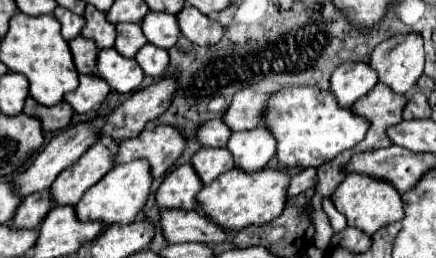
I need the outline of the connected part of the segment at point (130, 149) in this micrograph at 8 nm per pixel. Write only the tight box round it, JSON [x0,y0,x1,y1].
[114,127,184,177]

